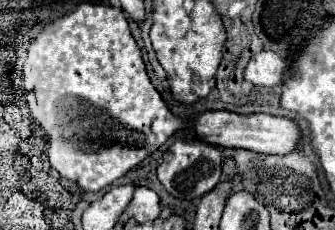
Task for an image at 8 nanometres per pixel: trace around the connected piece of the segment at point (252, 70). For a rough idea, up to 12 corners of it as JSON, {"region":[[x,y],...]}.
{"region":[[258,52],[244,78],[254,86],[282,82],[286,60],[276,52]]}

